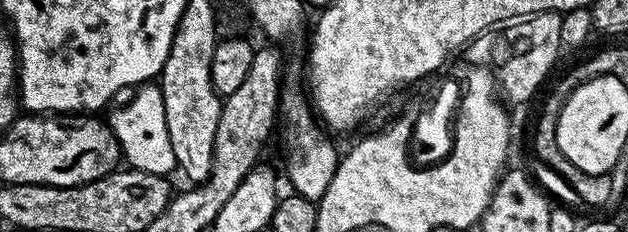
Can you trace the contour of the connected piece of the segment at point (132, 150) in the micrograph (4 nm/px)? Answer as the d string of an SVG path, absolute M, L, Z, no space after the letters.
M148 82L124 108L119 108L109 117L115 139L122 149L121 156L126 167L136 168L145 174L170 177L177 165L173 158L173 145L169 142L169 126L165 122L165 98L158 83Z

